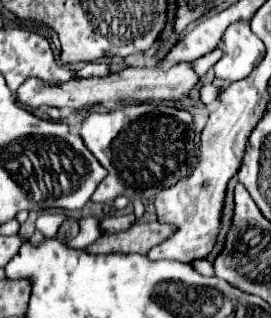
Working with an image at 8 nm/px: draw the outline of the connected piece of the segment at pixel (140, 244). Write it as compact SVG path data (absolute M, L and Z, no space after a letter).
M136 222L130 230L110 234L110 236L100 236L94 244L88 246L88 252L140 252L146 254L152 246L156 246L160 240L166 240L174 232L172 226L160 224L160 222L150 222L150 224L140 224Z

